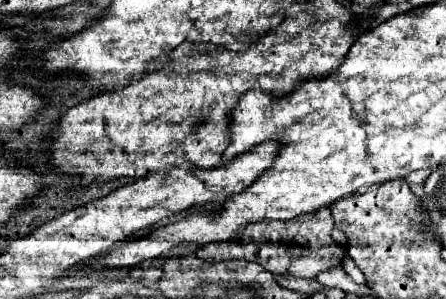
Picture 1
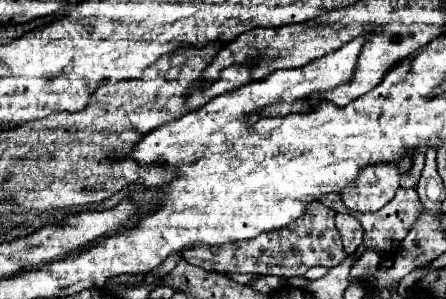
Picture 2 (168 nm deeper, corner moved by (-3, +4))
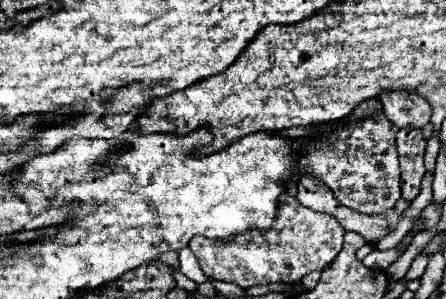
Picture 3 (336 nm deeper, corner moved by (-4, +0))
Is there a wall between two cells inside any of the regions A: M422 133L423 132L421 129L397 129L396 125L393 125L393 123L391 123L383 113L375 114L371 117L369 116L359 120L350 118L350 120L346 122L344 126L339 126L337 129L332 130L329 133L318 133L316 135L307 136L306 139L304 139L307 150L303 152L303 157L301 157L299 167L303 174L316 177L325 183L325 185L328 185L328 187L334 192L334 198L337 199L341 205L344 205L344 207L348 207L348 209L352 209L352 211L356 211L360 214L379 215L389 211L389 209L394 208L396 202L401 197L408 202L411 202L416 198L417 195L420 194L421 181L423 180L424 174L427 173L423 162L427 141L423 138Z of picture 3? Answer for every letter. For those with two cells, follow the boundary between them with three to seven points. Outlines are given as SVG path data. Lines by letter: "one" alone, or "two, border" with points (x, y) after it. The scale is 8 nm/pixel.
A: two, border (399, 129), (395, 135), (395, 145), (399, 158), (399, 184), (402, 196)

